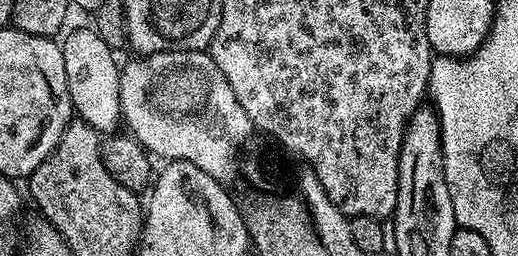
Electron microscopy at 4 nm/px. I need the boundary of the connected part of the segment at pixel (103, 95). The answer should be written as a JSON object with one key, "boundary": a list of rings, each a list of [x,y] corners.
{"boundary":[[[91,25],[70,30],[63,35],[60,51],[62,60],[66,64],[66,80],[75,117],[79,121],[90,124],[90,128],[94,128],[101,135],[111,135],[115,131],[112,129],[116,125],[119,127],[122,122],[120,112],[121,67],[118,62],[116,66],[117,55],[108,47],[106,40],[98,36],[98,32]]]}

